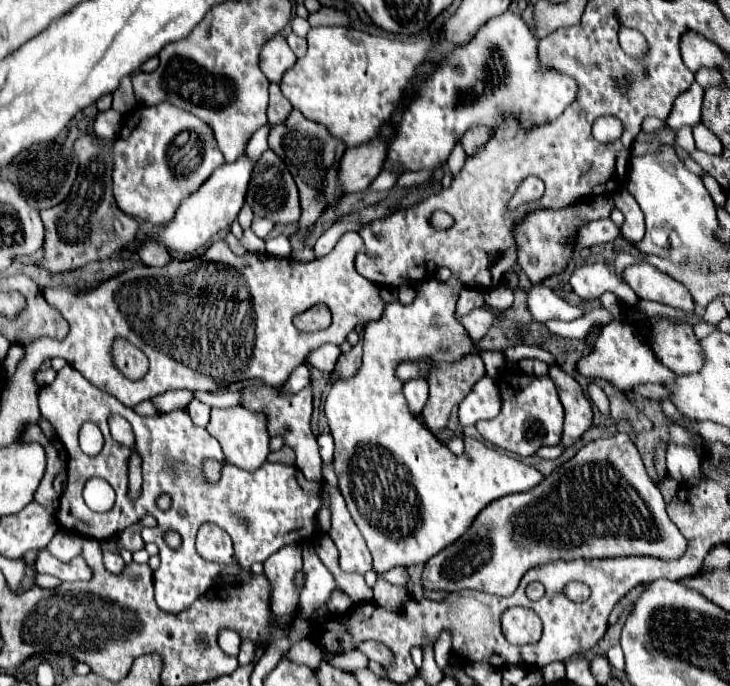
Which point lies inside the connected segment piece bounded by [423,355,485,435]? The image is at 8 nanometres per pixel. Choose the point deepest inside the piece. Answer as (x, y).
(450, 384)

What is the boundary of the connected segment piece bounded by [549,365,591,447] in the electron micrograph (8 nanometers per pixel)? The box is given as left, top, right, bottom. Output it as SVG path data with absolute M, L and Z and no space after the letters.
M549 365L549 377L553 379L559 399L565 407L565 429L561 443L571 447L591 427L591 403L587 401L581 385L559 365Z

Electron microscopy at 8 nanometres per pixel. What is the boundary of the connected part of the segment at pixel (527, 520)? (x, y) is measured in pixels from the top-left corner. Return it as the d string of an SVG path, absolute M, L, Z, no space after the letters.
M617 433L615 437L607 437L607 439L597 439L589 445L585 445L583 449L579 449L579 453L569 459L567 463L563 463L559 469L555 469L549 477L545 477L537 487L533 487L531 491L525 491L523 495L509 495L507 499L497 499L497 503L491 503L491 507L487 507L487 511L481 511L479 517L475 519L475 523L471 525L471 531L467 531L467 535L463 535L463 539L459 539L459 543L453 543L451 547L443 549L439 555L435 555L433 559L429 559L425 563L423 569L423 587L425 589L441 589L447 593L453 591L461 591L461 589L471 589L471 591L485 591L491 595L501 595L501 597L509 597L515 593L515 589L519 587L519 581L523 579L523 575L531 569L531 567L539 567L557 559L591 559L591 557L621 557L621 555L649 555L649 557L667 557L667 559L675 559L683 555L683 549L687 547L683 535L679 533L679 529L671 523L671 519L667 519L665 513L665 501L657 489L657 485L647 477L647 471L643 467L643 461L637 453L637 447L633 445L633 441L629 439L627 433Z

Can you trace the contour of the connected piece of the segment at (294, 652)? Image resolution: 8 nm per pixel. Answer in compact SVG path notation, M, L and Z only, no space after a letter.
M303 639L301 643L291 647L291 651L287 653L287 659L297 659L297 663L307 663L309 667L315 669L323 656L321 650L316 647L311 639Z

